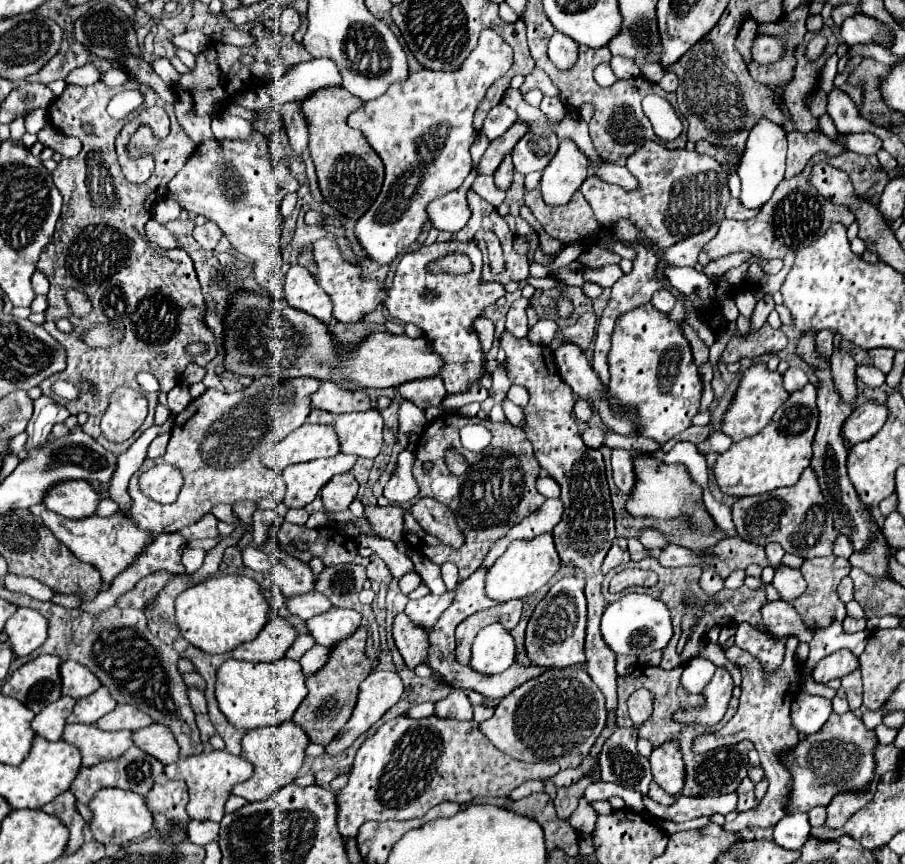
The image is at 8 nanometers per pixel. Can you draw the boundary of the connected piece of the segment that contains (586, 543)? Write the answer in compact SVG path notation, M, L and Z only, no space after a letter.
M503 332L499 338L499 348L505 350L507 354L507 378L511 380L511 384L519 384L525 386L529 392L529 404L525 406L525 420L527 426L523 428L527 434L527 440L533 444L533 452L537 456L537 462L541 464L541 468L549 470L549 476L561 486L561 502L563 502L563 518L561 522L553 528L553 540L555 540L555 548L557 554L561 558L563 564L569 564L577 570L583 572L585 576L585 598L587 598L587 636L585 636L585 656L587 656L587 672L593 678L593 682L601 688L603 696L605 696L605 706L609 712L617 710L617 672L615 672L615 652L605 644L601 632L599 632L599 622L605 610L605 598L601 594L601 584L603 584L603 574L601 574L601 564L603 558L607 556L613 540L615 540L615 524L613 524L613 508L611 508L611 496L609 496L609 486L607 486L607 478L605 478L605 464L603 464L603 456L599 450L591 450L583 444L579 428L575 418L571 416L573 412L573 392L571 388L561 380L557 366L555 366L555 358L553 358L553 350L549 346L543 344L531 344L527 338L517 340L511 332Z

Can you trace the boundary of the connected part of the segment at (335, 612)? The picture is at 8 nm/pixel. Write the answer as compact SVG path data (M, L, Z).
M331 608L321 616L305 620L307 632L313 636L315 644L327 648L351 636L359 628L359 624L361 624L361 614L347 608Z

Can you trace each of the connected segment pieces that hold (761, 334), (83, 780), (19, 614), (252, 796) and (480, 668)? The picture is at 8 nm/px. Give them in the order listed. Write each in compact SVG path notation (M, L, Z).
M765 324L761 330L749 334L749 336L741 336L741 334L733 334L731 340L727 342L719 362L737 362L739 358L747 356L747 358L757 358L769 352L779 352L787 346L787 336L775 328L771 328L769 324Z
M129 748L123 756L115 758L115 760L105 760L97 766L91 766L91 768L81 768L77 778L71 782L71 792L77 800L81 800L83 804L89 804L89 800L93 798L93 794L101 788L107 788L107 786L113 786L113 788L123 788L123 790L131 790L131 792L137 792L141 796L147 796L147 792L151 790L155 778L159 774L163 774L163 764L153 758L153 756L147 756L143 750L139 748Z
M19 608L7 620L3 632L9 636L9 646L13 648L13 654L27 656L45 642L47 620L31 608Z
M291 720L283 722L279 726L267 726L267 728L255 728L249 730L243 736L243 758L247 762L253 764L253 776L249 780L245 780L243 784L237 784L231 794L233 796L241 796L247 802L259 802L269 798L273 792L281 790L283 786L287 786L289 782L293 782L297 778L297 772L303 764L305 758L305 748L309 744L309 738L305 732L301 732L303 728L295 726Z
M501 624L485 626L473 640L469 666L479 674L499 674L513 664L515 642Z

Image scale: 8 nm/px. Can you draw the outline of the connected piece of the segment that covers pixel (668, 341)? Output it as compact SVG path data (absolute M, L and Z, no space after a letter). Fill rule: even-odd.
M651 304L639 306L617 320L617 326L613 332L613 346L609 352L609 374L611 374L609 392L613 392L613 400L617 404L637 408L639 412L637 422L641 426L641 434L657 440L659 444L665 444L669 438L689 428L691 418L699 412L703 384L701 384L697 366L693 364L689 342L681 334L679 324L671 322L663 312L657 312Z

